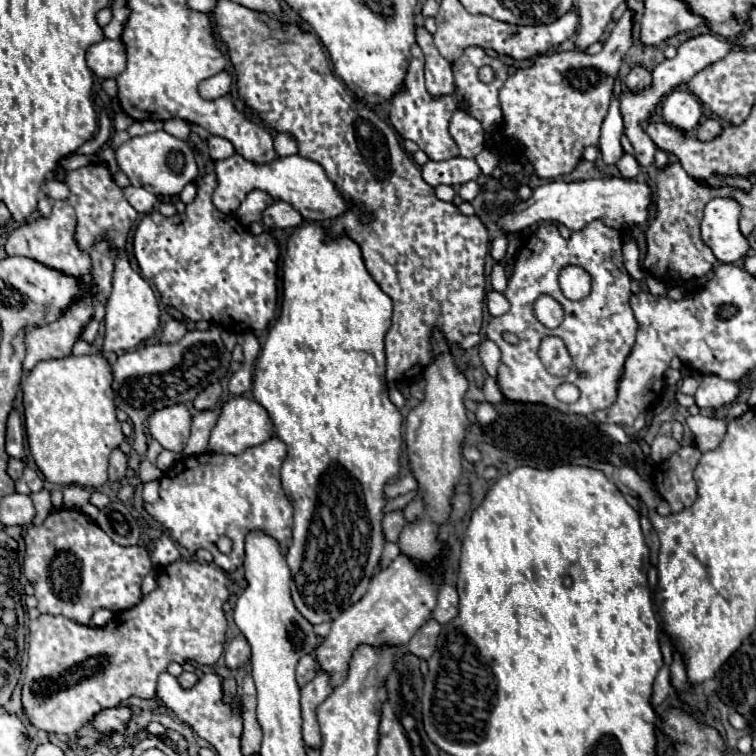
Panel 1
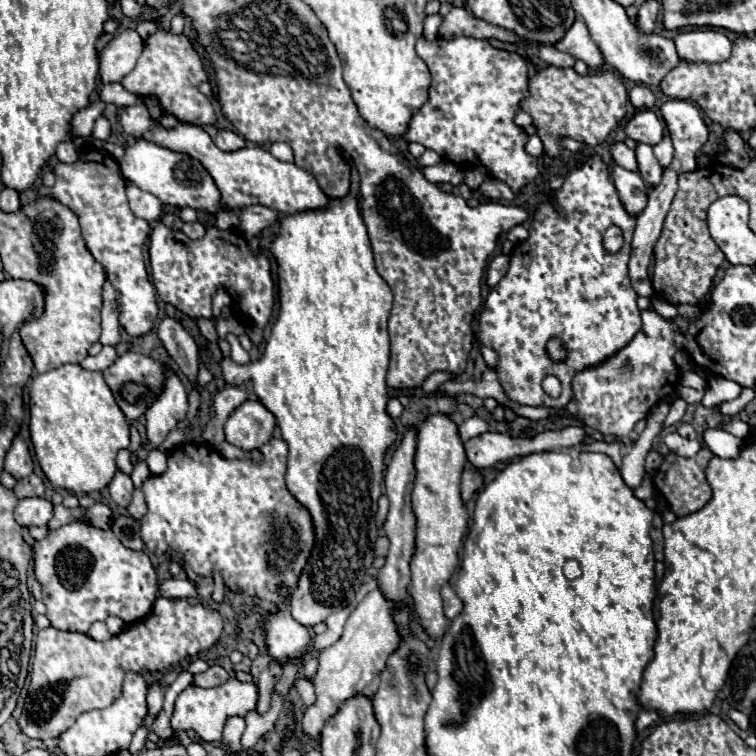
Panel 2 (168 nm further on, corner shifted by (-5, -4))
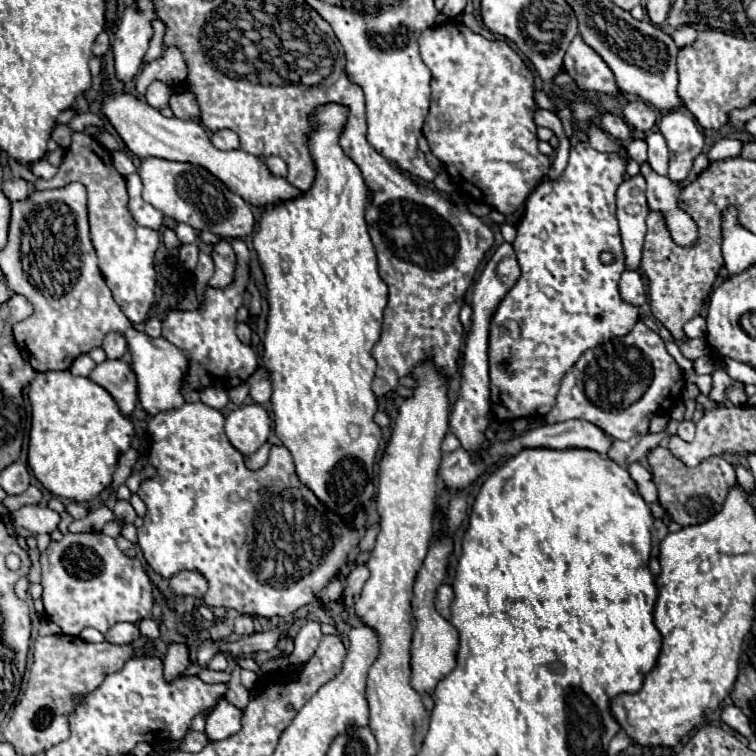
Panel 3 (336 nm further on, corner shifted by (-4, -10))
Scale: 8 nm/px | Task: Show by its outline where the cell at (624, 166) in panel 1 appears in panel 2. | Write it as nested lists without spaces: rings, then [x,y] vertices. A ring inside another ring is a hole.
[[[616,142],[616,144],[612,144],[612,158],[614,158],[614,162],[616,164],[620,164],[622,168],[626,168],[626,170],[632,170],[632,172],[636,172],[638,170],[638,164],[636,164],[636,154],[634,154],[634,150],[630,150],[624,142]]]

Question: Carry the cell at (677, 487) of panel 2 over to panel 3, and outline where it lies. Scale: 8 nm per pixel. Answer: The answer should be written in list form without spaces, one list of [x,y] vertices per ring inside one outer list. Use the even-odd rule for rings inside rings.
[[[657,446],[647,456],[653,482],[659,488],[659,502],[661,506],[671,514],[671,518],[681,526],[693,526],[707,522],[713,518],[725,502],[727,492],[735,486],[735,468],[725,458],[707,458],[695,468],[685,466],[681,460],[677,460],[667,448]]]

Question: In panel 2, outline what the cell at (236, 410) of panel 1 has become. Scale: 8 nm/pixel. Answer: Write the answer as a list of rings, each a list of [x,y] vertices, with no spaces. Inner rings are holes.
[[[246,400],[238,406],[224,424],[226,440],[242,450],[256,450],[264,446],[274,432],[276,418],[260,400]]]

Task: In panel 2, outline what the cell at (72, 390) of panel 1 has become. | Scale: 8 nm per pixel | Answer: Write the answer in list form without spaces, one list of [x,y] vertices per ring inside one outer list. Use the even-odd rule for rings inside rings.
[[[64,364],[60,368],[36,374],[30,384],[29,431],[34,444],[38,464],[54,488],[64,488],[74,494],[98,492],[108,486],[116,472],[116,454],[120,448],[128,448],[130,430],[126,416],[118,408],[102,372],[84,370],[78,364]]]

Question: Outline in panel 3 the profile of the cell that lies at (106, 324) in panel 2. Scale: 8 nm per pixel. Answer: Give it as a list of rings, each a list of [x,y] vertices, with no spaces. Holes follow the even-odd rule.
[[[115,332],[107,334],[107,338],[103,340],[103,350],[105,350],[109,360],[119,360],[125,354],[125,350],[127,350],[125,338],[121,334],[115,334]]]

